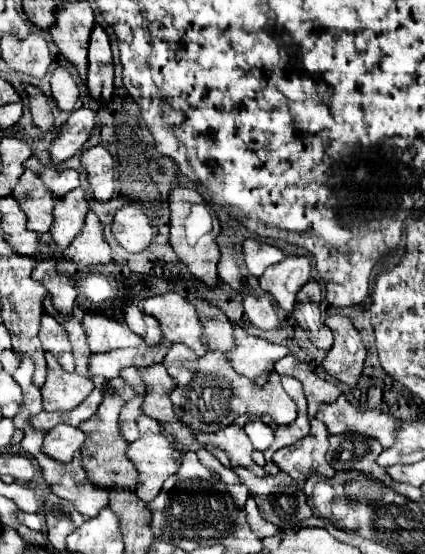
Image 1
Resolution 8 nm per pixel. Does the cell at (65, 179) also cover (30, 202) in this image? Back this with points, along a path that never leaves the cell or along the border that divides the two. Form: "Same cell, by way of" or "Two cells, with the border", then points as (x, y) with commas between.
Two cells, with the border (24, 169), (31, 169), (34, 170), (36, 173), (39, 173), (39, 176), (42, 176), (45, 186), (47, 186), (47, 188), (57, 197)

